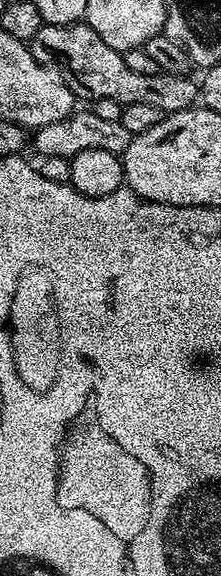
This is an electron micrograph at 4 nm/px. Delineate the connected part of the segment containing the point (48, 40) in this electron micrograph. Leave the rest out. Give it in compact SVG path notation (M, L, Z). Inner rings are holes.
M42 24L31 40L33 57L39 63L52 65L60 71L67 87L71 87L74 98L86 97L89 101L117 101L118 106L131 103L148 103L150 107L159 107L163 115L192 109L199 101L198 82L189 75L180 73L156 73L138 75L131 71L125 62L125 54L120 49L107 47L90 25Z

